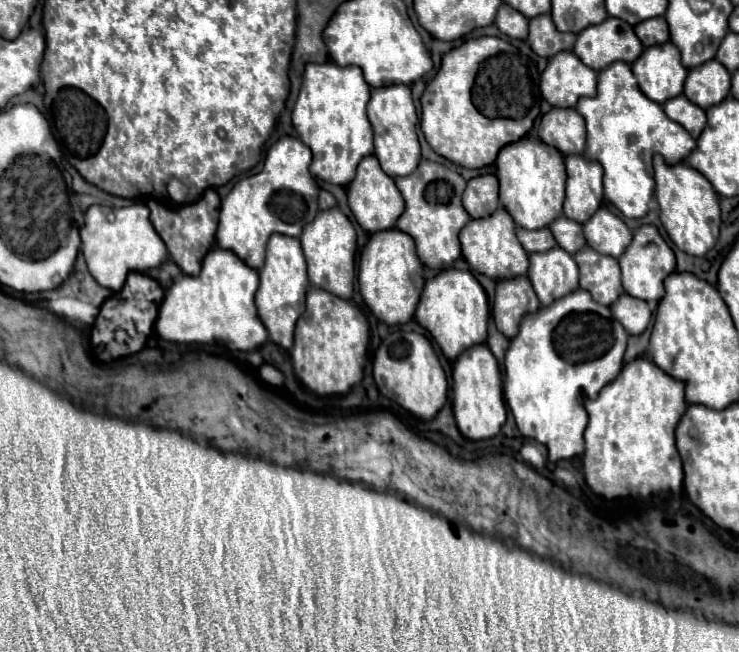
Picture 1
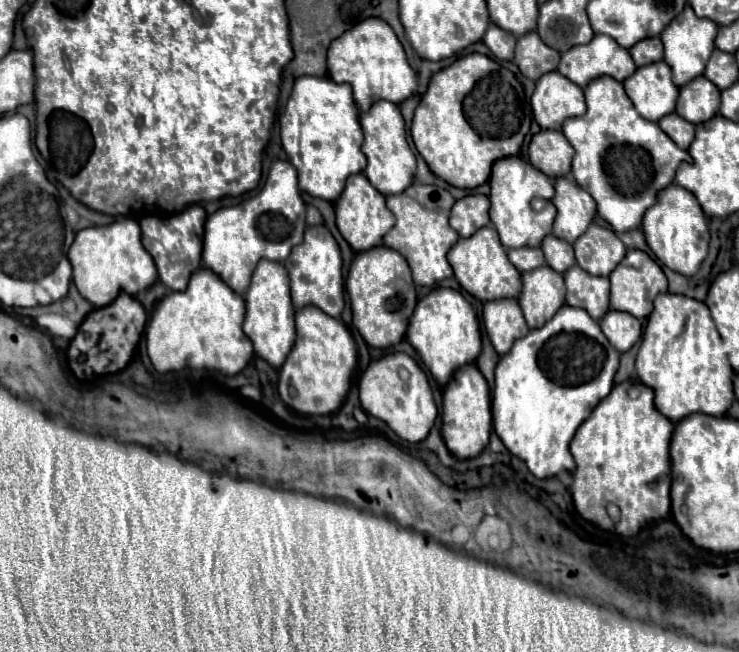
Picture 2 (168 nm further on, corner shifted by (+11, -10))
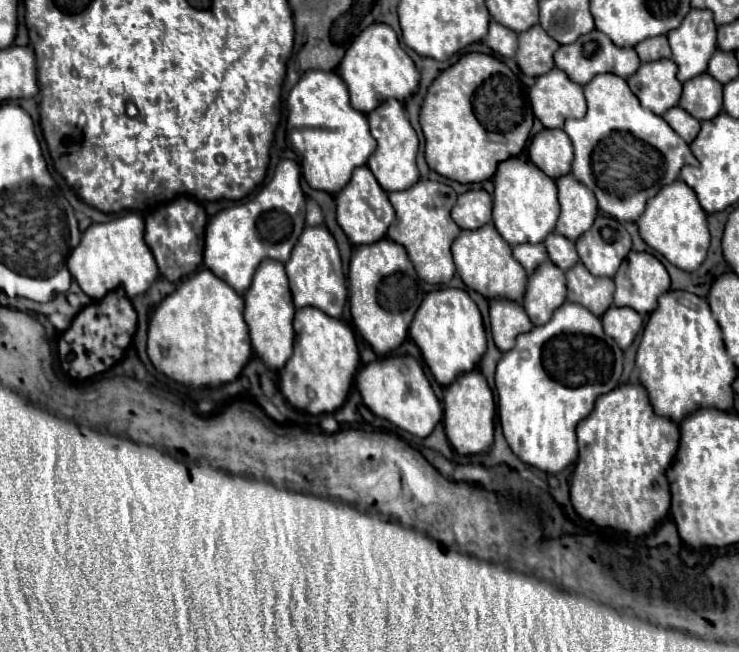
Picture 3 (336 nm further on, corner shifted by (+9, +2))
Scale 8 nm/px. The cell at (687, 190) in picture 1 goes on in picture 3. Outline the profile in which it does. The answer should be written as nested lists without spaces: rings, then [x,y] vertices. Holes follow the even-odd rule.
[[[684,180],[668,184],[666,188],[662,188],[662,192],[658,192],[658,196],[652,196],[646,202],[646,210],[638,220],[638,230],[650,248],[660,252],[674,266],[688,272],[696,270],[704,262],[710,246],[706,212],[698,204],[694,190]]]

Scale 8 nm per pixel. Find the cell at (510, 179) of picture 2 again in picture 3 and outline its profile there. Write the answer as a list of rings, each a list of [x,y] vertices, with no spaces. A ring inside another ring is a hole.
[[[518,156],[498,164],[498,170],[492,180],[496,186],[492,222],[500,232],[500,236],[510,246],[516,246],[522,242],[530,242],[530,244],[542,242],[554,230],[554,224],[558,220],[556,182],[550,176],[546,176],[538,166]]]

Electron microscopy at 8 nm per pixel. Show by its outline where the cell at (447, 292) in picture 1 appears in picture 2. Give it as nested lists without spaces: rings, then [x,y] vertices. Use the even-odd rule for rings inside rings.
[[[438,288],[418,302],[416,312],[408,324],[406,340],[414,346],[424,366],[432,372],[434,380],[440,386],[448,384],[452,372],[460,370],[466,364],[474,364],[482,352],[478,318],[464,296],[450,288]]]

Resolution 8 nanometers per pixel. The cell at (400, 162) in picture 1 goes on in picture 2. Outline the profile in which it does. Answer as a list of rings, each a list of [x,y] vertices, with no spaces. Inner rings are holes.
[[[378,100],[368,112],[360,114],[360,124],[364,130],[362,152],[368,158],[368,166],[364,170],[366,178],[384,196],[404,192],[412,184],[416,172],[416,156],[406,142],[406,126],[398,106],[388,104],[386,100]]]

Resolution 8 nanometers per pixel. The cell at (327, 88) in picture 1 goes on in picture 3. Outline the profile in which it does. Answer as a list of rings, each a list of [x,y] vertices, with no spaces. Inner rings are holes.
[[[322,70],[304,72],[300,76],[298,84],[290,90],[286,104],[288,104],[288,130],[292,130],[292,132],[298,130],[298,134],[302,136],[300,164],[302,164],[302,174],[304,174],[306,182],[316,190],[324,190],[328,194],[338,194],[348,184],[352,170],[358,166],[364,166],[368,156],[374,152],[374,138],[368,132],[366,114],[352,108],[348,88],[344,84],[344,80],[340,78],[340,74],[322,72]]]

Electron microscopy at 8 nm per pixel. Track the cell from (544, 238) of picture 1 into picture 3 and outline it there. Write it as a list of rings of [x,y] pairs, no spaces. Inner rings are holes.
[[[516,244],[516,246],[512,248],[512,256],[524,266],[524,270],[526,270],[528,274],[534,272],[534,268],[536,268],[540,262],[548,260],[544,244]]]

